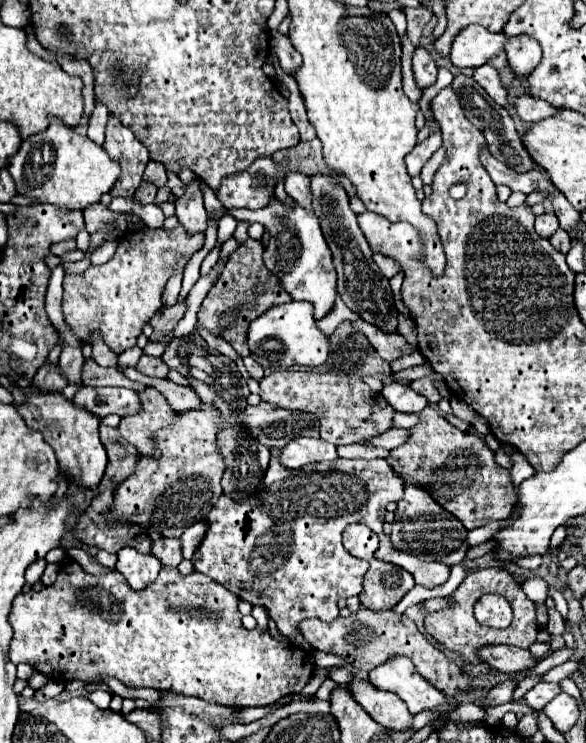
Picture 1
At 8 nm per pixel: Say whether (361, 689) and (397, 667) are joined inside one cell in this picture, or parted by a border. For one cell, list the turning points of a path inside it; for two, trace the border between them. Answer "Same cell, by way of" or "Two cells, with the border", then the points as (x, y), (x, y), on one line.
Two cells, with the border (369, 680), (373, 687), (399, 696), (400, 700), (406, 703), (410, 714), (414, 718)

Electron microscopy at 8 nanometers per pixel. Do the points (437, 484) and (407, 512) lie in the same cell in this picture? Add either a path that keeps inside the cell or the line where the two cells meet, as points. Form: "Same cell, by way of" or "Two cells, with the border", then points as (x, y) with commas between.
Two cells, with the border (406, 482), (418, 483), (419, 487), (427, 489), (434, 497), (434, 500), (448, 512), (451, 512), (451, 515), (460, 520), (468, 531)

